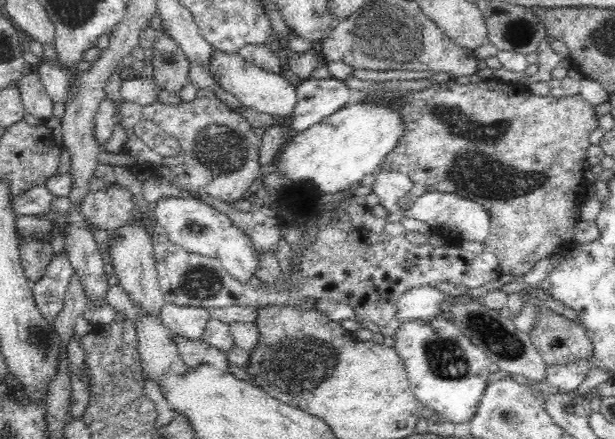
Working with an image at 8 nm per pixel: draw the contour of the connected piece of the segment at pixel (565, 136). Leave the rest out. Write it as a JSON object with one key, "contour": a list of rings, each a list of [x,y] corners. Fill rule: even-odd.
{"contour":[[[454,79],[446,83],[434,83],[424,85],[422,91],[411,94],[403,106],[403,121],[405,121],[405,135],[398,141],[398,146],[385,158],[380,165],[380,170],[399,172],[412,179],[414,182],[413,195],[425,192],[426,190],[443,190],[446,192],[458,192],[460,196],[466,196],[470,200],[478,202],[490,212],[491,229],[488,238],[483,242],[487,252],[493,253],[498,258],[498,264],[502,273],[515,275],[521,278],[547,255],[563,249],[569,241],[574,240],[576,224],[580,221],[578,207],[587,198],[587,185],[584,177],[584,162],[588,148],[591,146],[590,135],[599,123],[599,117],[594,106],[585,101],[578,93],[571,97],[557,99],[551,94],[546,97],[536,97],[530,92],[516,91],[514,87],[506,87],[504,83],[483,79],[480,83],[468,83],[460,85]]]}

